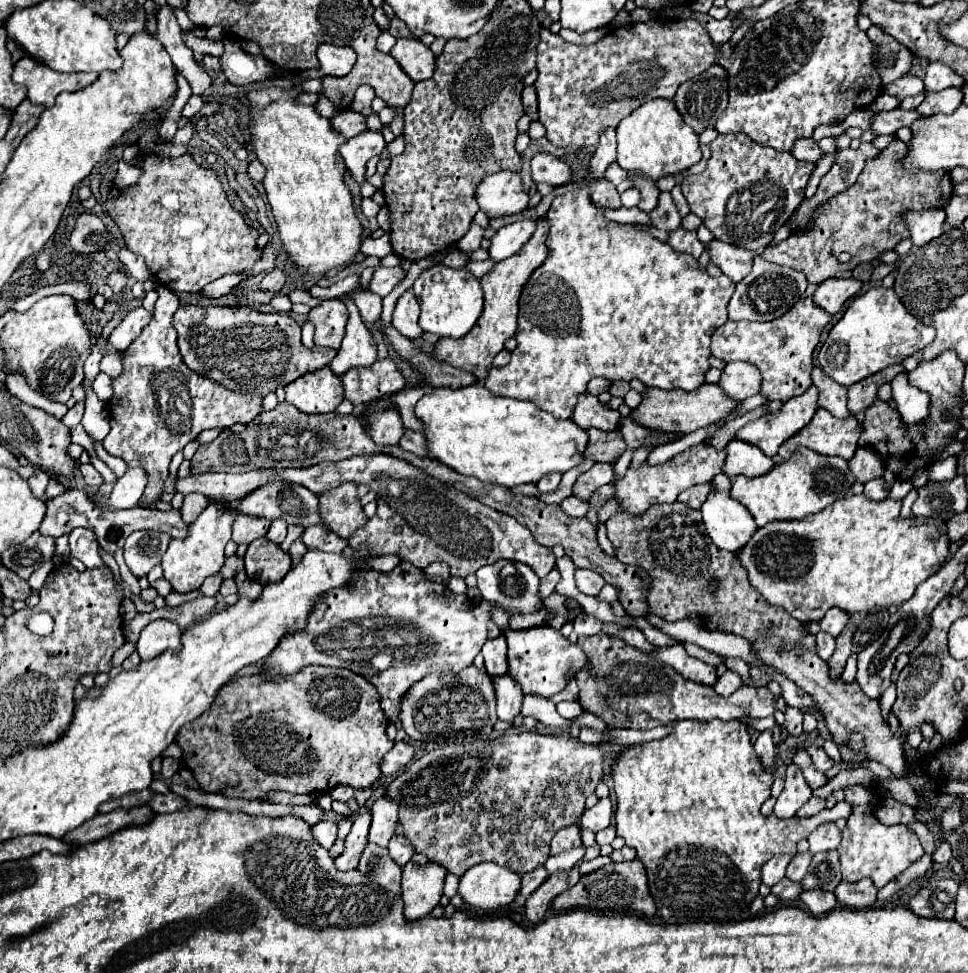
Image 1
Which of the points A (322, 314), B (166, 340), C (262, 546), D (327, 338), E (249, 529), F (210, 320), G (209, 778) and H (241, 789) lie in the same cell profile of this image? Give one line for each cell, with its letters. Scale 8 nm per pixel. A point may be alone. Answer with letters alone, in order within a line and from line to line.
A D
B
C
E
F
G H

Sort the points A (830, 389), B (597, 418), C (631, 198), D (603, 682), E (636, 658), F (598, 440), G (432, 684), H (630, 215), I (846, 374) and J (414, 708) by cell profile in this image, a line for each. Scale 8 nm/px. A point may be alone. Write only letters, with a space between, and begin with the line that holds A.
A
B
C
D E
F
G J
H
I

